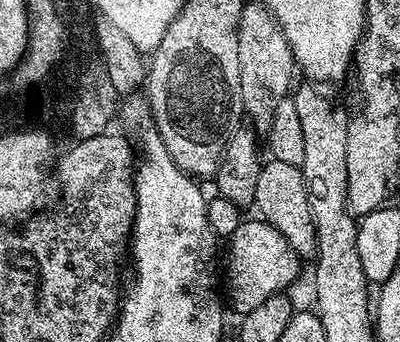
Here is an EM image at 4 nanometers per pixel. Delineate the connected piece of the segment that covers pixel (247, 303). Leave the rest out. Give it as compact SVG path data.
M245 219L228 237L228 258L226 260L226 290L224 300L227 309L238 316L250 313L255 307L266 302L290 285L298 276L300 258L293 251L278 230L263 219Z

